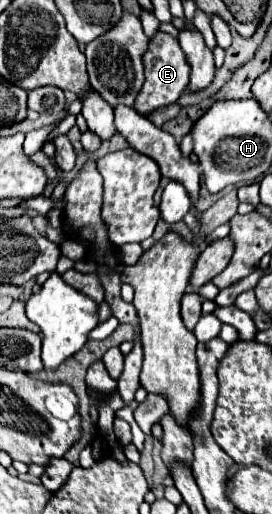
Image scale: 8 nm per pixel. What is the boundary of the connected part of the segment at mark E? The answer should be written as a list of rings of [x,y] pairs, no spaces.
[[[156,31],[156,35],[148,41],[148,49],[142,59],[144,59],[146,81],[140,89],[140,93],[136,95],[134,109],[140,115],[148,115],[156,109],[162,109],[162,107],[178,101],[178,97],[182,95],[182,91],[188,87],[188,81],[190,81],[190,63],[186,59],[182,47],[178,45],[178,39],[174,35],[162,33],[162,31]]]

